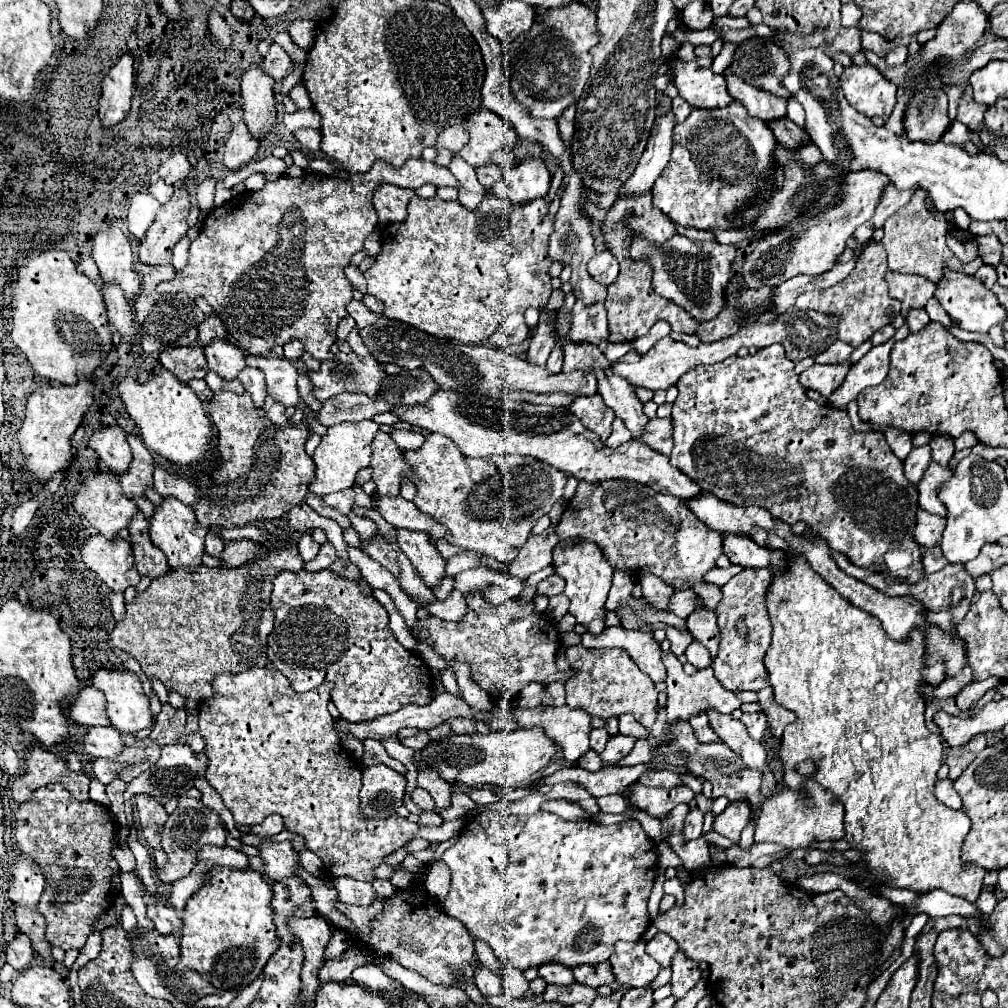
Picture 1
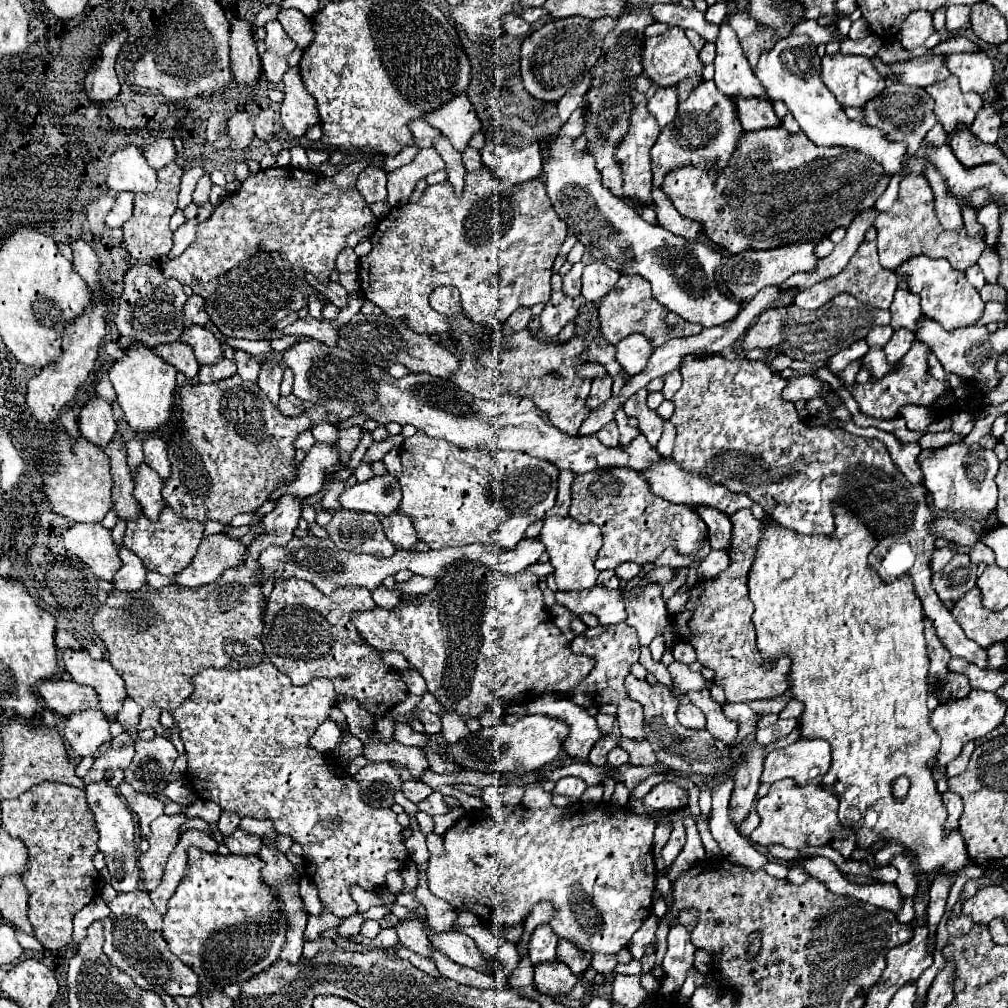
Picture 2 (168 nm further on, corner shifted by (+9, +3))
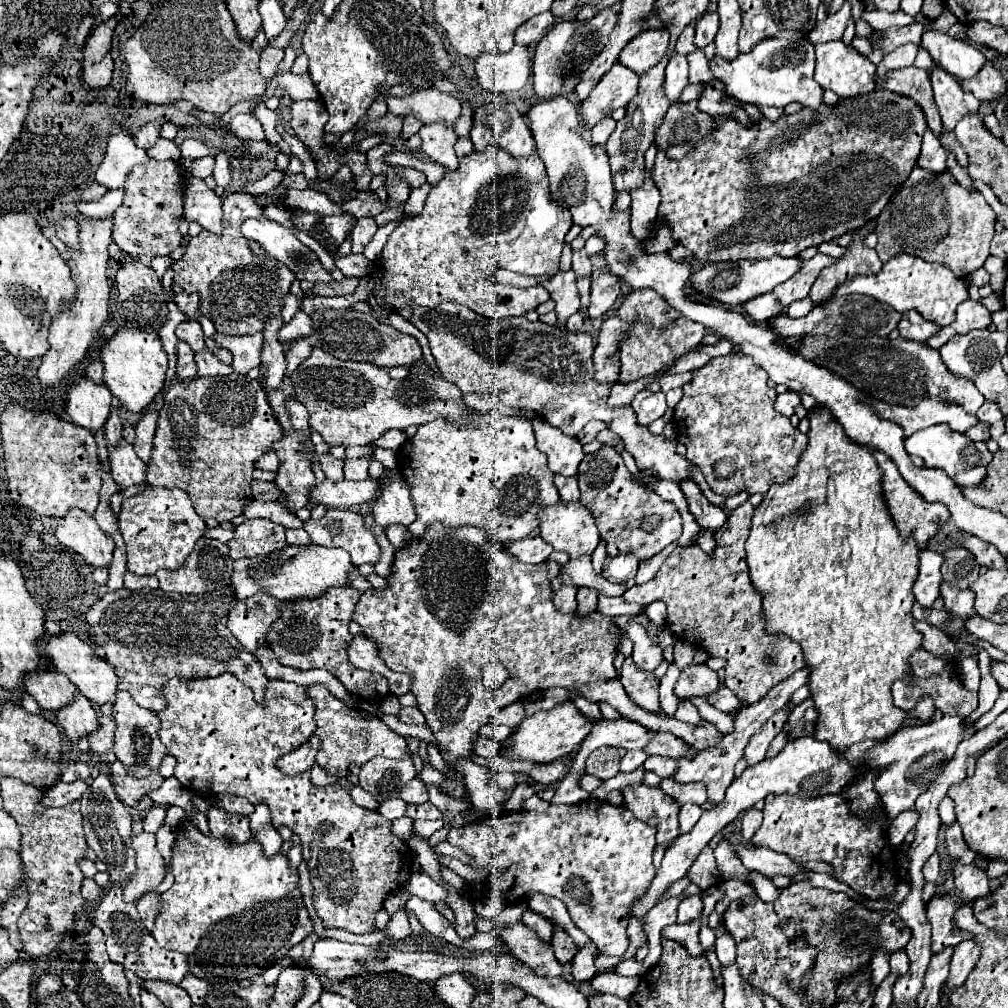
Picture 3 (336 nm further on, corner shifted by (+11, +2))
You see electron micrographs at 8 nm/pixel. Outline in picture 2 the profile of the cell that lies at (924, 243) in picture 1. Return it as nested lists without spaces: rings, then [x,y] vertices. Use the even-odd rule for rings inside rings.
[[[904,177],[900,181],[900,193],[896,203],[890,211],[880,213],[874,221],[874,227],[878,229],[878,255],[882,267],[896,271],[906,259],[926,255],[926,257],[944,257],[950,261],[950,265],[958,271],[964,271],[970,265],[976,265],[982,251],[986,249],[984,237],[968,237],[966,231],[962,233],[950,233],[944,231],[936,219],[934,213],[934,195],[924,177]]]

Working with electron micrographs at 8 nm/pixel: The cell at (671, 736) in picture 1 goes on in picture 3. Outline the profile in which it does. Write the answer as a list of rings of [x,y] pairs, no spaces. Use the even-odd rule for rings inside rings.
[[[628,656],[620,670],[620,682],[624,684],[628,696],[634,704],[638,704],[644,710],[660,712],[658,704],[658,680],[652,672],[638,670],[632,662],[632,656]]]

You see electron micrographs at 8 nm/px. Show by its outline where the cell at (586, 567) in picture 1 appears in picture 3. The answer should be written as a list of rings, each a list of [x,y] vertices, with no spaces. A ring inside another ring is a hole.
[[[562,502],[544,506],[538,512],[540,536],[554,546],[554,550],[564,550],[570,558],[580,558],[592,554],[600,542],[596,522],[588,508],[580,502]]]

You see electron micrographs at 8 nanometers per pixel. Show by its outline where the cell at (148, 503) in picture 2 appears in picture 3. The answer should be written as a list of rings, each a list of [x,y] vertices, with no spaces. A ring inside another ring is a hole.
[[[124,438],[108,454],[108,460],[112,466],[112,476],[118,486],[128,488],[146,482],[146,464],[140,462],[140,458],[136,458],[132,444],[126,442]]]

